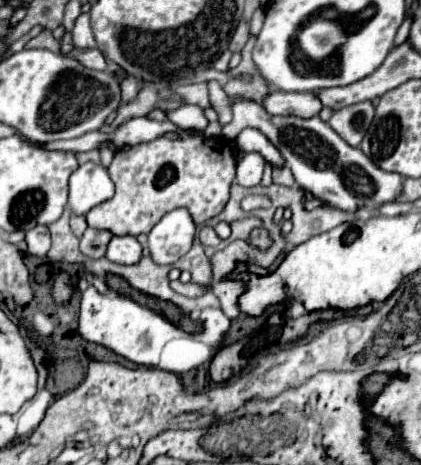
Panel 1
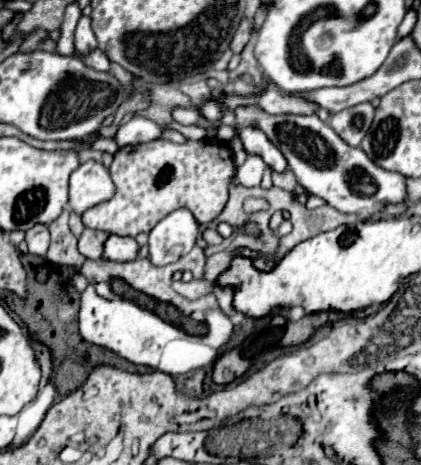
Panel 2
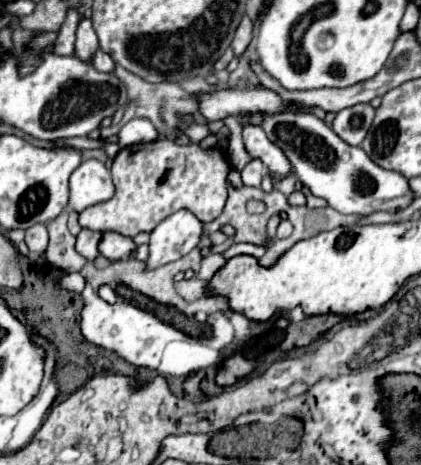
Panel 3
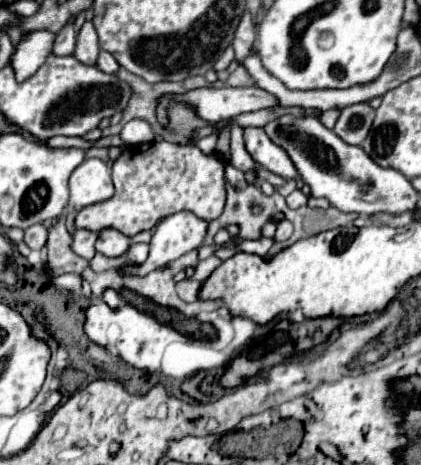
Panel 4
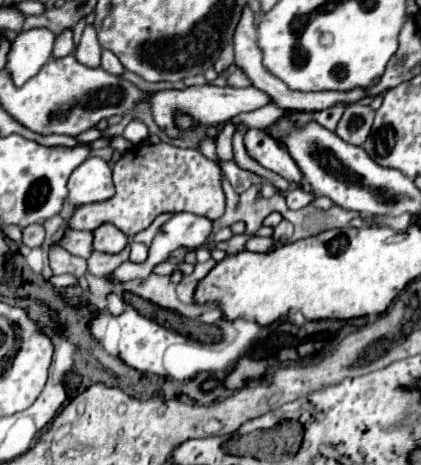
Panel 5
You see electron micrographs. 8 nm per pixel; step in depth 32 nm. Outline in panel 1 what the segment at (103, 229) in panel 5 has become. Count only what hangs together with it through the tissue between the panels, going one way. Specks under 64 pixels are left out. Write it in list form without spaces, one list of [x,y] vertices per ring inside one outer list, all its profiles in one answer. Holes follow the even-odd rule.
[[[114,236],[106,248],[106,258],[116,264],[136,264],[140,254],[142,246],[134,236]]]

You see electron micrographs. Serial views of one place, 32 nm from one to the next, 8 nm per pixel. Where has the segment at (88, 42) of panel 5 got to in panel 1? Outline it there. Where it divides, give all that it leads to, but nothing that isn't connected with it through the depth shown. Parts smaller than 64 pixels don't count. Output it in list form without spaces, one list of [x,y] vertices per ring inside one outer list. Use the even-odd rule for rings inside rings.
[[[80,14],[76,20],[76,26],[72,30],[72,42],[78,50],[88,50],[88,48],[96,48],[96,40],[90,28],[90,16],[88,14]]]

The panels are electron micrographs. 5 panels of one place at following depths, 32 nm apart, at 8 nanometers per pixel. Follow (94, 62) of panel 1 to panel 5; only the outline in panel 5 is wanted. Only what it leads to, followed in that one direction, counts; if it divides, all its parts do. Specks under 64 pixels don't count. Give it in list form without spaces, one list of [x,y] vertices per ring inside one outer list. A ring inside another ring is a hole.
[[[104,50],[104,52],[102,52],[102,68],[104,68],[106,72],[116,74],[116,76],[122,76],[124,70],[126,70],[126,68],[122,66],[122,62],[118,60],[118,56],[112,54],[110,50]]]

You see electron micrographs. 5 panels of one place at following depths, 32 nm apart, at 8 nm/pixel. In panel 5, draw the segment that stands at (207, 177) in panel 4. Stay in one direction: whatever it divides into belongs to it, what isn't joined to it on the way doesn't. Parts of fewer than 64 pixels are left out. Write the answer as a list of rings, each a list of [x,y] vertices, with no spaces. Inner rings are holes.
[[[146,144],[128,150],[112,168],[116,193],[110,200],[78,206],[68,224],[74,230],[94,230],[102,222],[112,222],[126,236],[148,228],[162,212],[192,212],[216,220],[226,210],[226,198],[220,186],[222,170],[200,150],[182,150],[170,144]]]

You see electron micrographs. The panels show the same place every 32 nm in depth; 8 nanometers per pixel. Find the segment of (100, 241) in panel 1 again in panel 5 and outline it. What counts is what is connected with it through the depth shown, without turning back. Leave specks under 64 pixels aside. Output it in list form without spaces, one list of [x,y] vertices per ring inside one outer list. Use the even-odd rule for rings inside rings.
[[[64,228],[64,236],[56,242],[56,246],[68,250],[74,256],[80,258],[88,258],[92,252],[92,232],[78,232],[78,230],[70,230]]]

